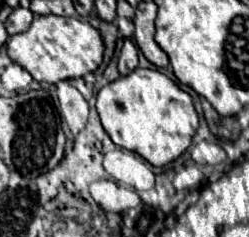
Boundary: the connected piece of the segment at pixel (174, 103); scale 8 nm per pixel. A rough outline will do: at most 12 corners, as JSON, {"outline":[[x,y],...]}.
{"outline":[[157,69],[101,87],[117,147],[155,167],[199,127],[191,95]]}

